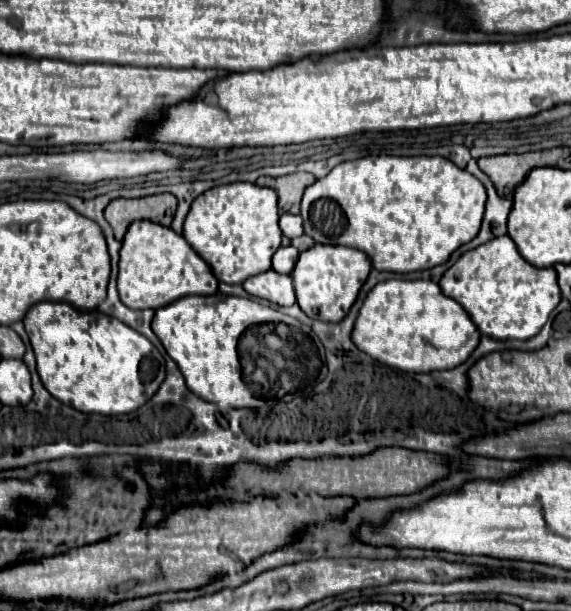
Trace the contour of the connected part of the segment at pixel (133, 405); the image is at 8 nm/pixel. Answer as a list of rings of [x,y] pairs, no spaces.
[[[38,303],[26,313],[24,327],[36,353],[36,369],[44,387],[58,401],[82,413],[100,413],[100,415],[132,413],[138,407],[142,407],[164,381],[166,365],[160,351],[142,333],[100,311],[86,313],[66,303]]]

